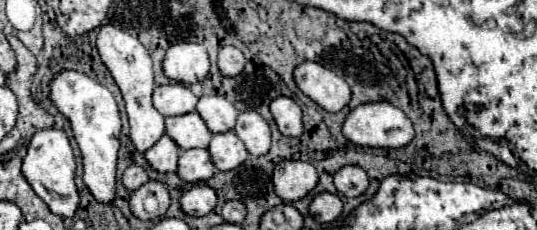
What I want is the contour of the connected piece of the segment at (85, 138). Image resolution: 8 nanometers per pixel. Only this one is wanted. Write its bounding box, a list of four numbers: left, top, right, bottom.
[49,70,121,202]

